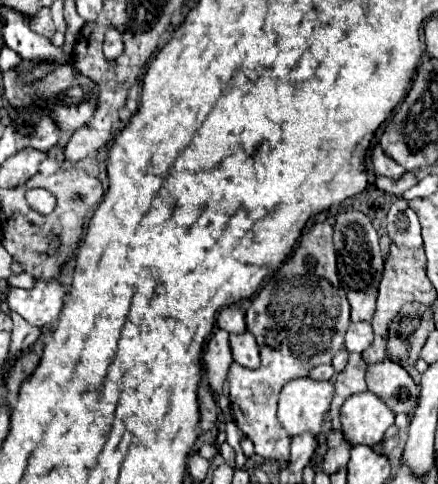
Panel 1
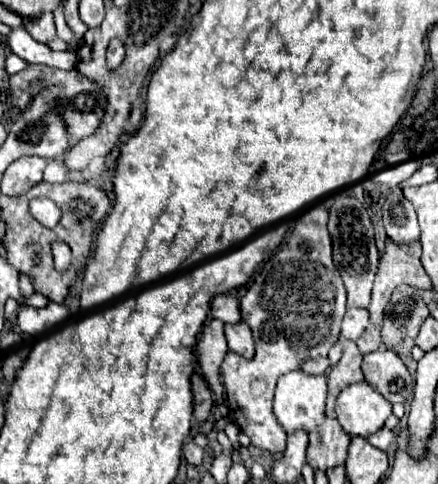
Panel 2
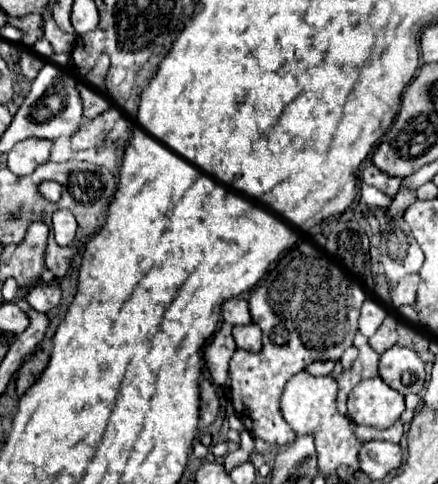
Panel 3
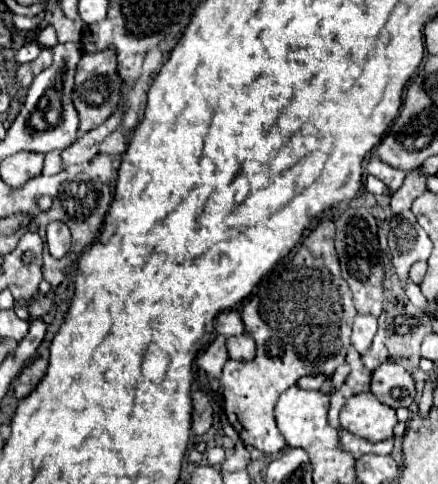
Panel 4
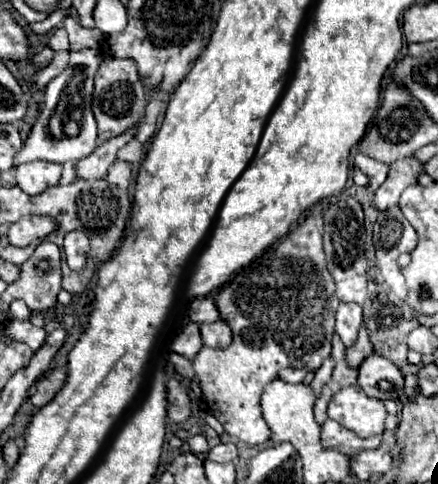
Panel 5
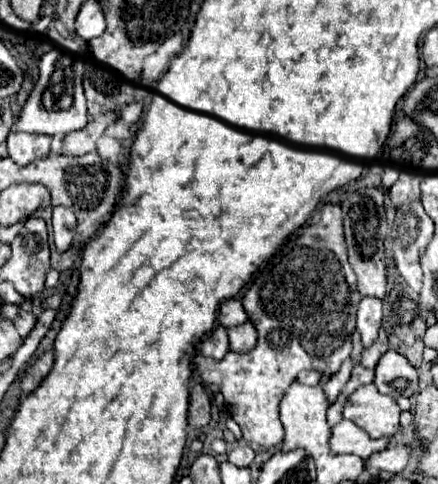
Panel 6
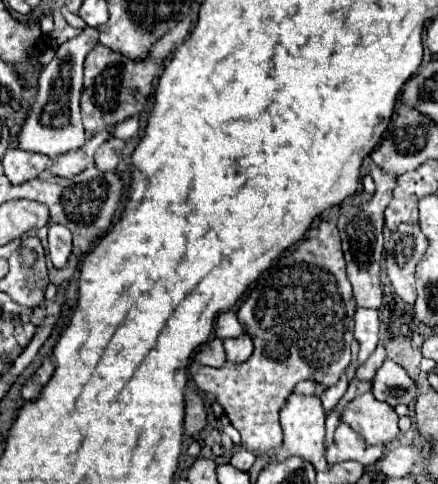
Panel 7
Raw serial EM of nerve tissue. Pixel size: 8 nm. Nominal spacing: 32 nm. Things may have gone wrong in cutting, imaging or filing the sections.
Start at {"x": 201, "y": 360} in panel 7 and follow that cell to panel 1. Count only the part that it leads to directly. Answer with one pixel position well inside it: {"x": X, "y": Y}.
{"x": 218, "y": 358}

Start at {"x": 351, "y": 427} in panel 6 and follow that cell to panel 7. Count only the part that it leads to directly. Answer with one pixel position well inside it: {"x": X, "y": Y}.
{"x": 347, "y": 446}

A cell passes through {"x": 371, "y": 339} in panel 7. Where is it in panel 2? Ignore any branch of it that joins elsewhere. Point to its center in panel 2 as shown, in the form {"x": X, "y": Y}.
{"x": 355, "y": 322}

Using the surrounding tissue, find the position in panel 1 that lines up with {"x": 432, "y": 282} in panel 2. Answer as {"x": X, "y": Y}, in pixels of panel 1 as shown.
{"x": 437, "y": 296}

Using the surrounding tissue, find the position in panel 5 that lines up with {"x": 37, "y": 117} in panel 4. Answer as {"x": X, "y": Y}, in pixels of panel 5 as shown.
{"x": 52, "y": 125}

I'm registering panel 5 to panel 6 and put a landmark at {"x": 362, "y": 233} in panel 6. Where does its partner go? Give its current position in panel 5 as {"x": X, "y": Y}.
{"x": 343, "y": 241}

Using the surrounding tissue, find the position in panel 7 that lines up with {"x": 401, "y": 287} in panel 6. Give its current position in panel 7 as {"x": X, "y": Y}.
{"x": 397, "y": 300}

